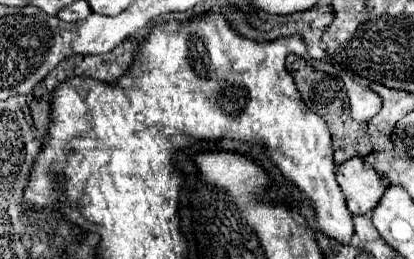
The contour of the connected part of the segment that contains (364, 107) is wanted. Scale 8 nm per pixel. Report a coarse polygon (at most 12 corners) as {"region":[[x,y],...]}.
{"region":[[348,78],[350,116],[368,122],[380,110],[378,94]]}

